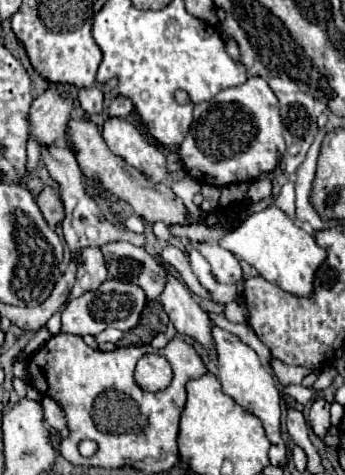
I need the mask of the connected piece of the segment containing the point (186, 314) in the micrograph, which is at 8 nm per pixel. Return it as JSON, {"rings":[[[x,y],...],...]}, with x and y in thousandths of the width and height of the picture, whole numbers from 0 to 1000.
{"rings":[[[490,579],[484,604],[472,608],[461,634],[501,676],[513,701],[565,714],[612,752],[623,752],[623,722],[612,705],[617,680],[606,663],[559,634],[542,600],[507,579]]]}

